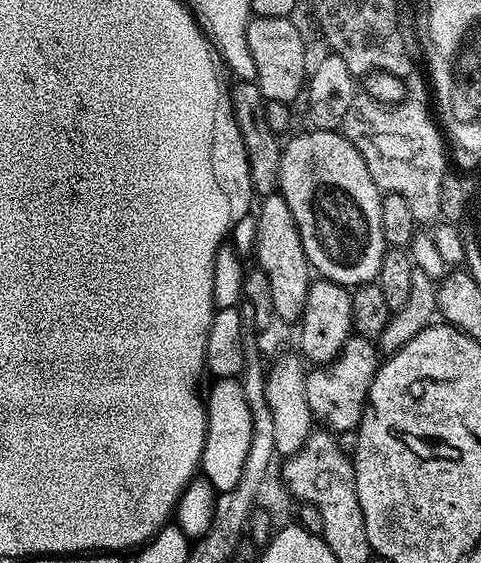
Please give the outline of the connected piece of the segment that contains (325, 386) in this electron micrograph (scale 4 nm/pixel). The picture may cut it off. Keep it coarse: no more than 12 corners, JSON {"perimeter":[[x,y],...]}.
{"perimeter":[[356,334],[306,375],[314,417],[334,433],[367,411],[379,348]]}

